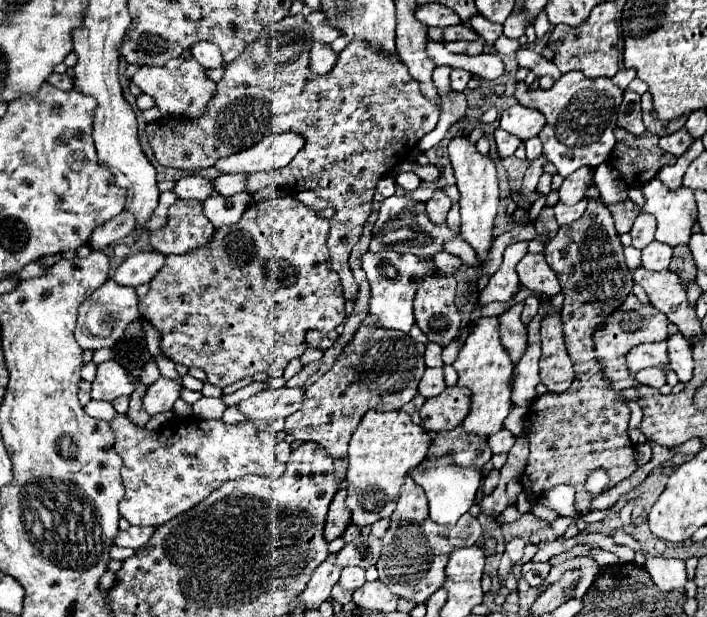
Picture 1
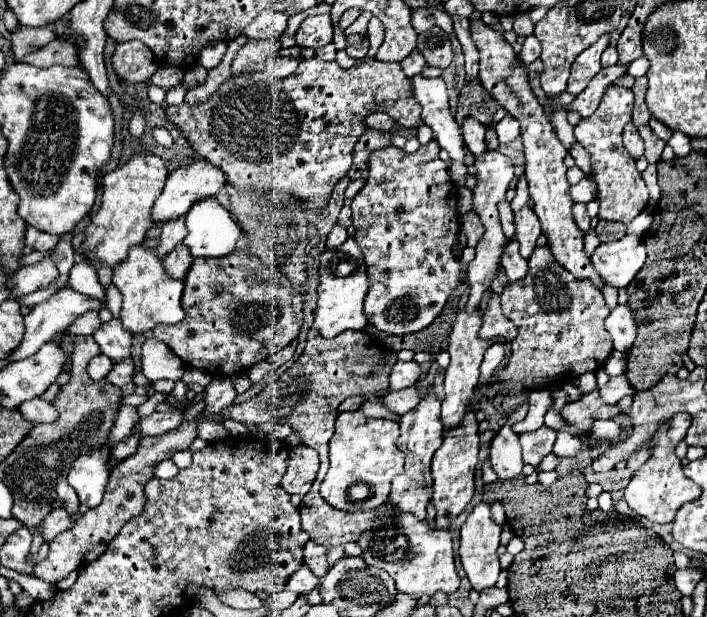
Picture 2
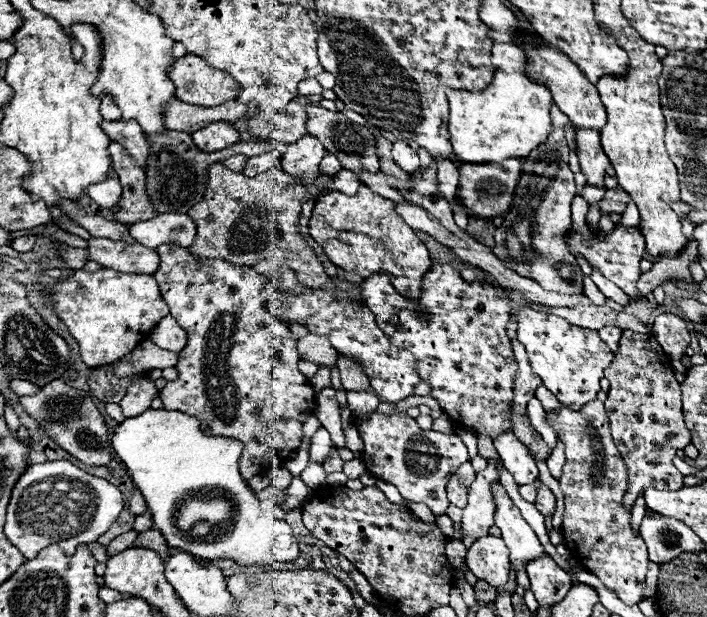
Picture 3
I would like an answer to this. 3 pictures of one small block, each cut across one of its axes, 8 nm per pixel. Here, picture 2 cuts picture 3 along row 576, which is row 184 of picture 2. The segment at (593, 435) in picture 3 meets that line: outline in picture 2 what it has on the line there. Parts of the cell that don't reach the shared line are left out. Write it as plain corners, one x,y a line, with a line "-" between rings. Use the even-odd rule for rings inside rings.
608,86
600,106
590,118
580,120
580,124
574,128
576,140
592,154
592,166
594,166
594,180
598,184
598,200
600,200
600,218
604,220
618,220
624,224
630,224
648,202
648,188
636,170
634,158
628,156
624,144
622,144
622,130
626,122
630,122
634,106
634,94
628,88

